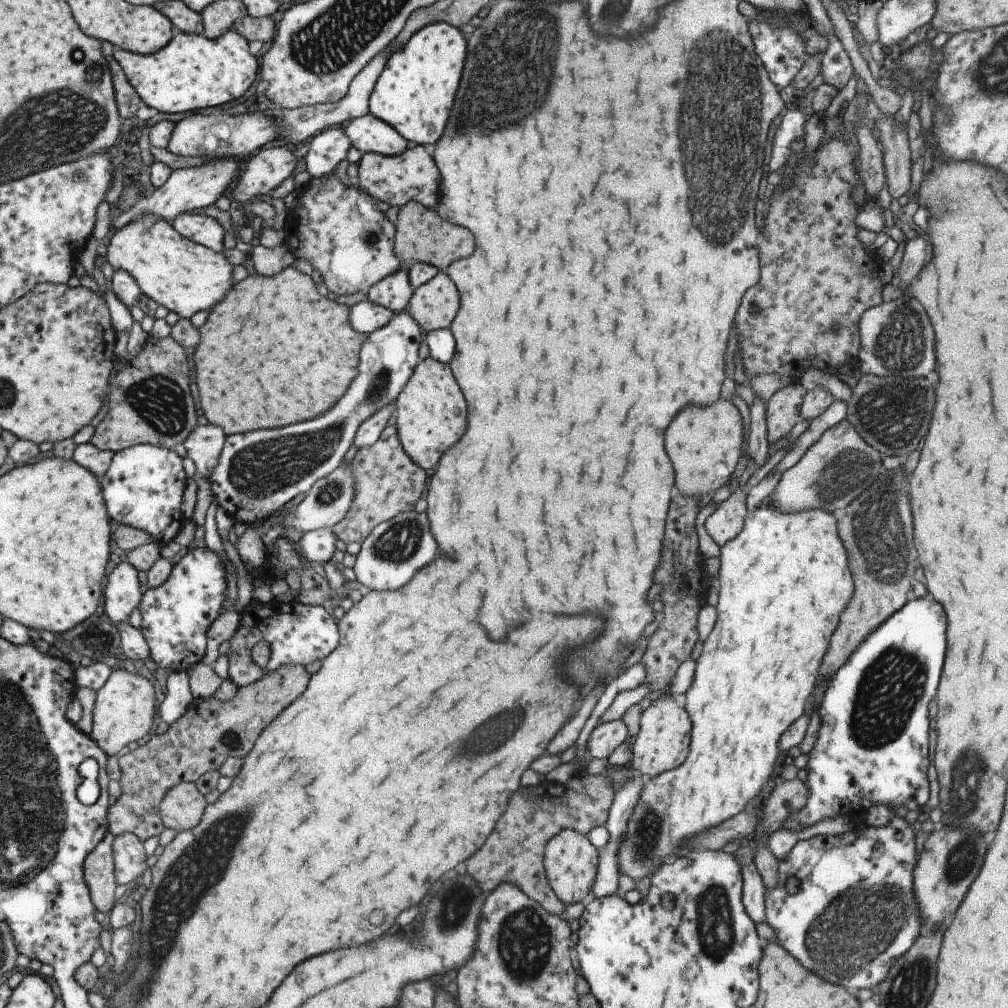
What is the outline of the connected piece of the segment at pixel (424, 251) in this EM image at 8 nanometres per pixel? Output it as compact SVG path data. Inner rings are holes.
M411 201L402 206L394 224L394 254L407 266L424 262L444 272L454 260L460 260L474 252L474 234L468 228L440 220L435 210L424 208L420 202Z

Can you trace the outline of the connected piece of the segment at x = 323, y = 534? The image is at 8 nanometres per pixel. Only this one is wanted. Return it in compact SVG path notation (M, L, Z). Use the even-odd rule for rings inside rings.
M332 529L306 532L295 537L296 550L305 560L312 563L328 563L336 552L336 534Z

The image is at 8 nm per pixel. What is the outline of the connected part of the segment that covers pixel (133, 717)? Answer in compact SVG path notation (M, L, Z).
M112 669L112 674L108 677L105 684L96 690L96 699L93 708L93 724L90 738L96 742L96 745L107 756L120 756L121 751L129 746L130 743L135 745L138 740L150 732L154 716L158 715L156 710L156 690L154 686L140 674L127 672L125 669Z

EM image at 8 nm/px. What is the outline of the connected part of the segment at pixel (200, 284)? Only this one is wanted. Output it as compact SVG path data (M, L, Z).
M152 214L148 218L136 218L130 226L124 226L114 231L109 237L108 253L104 259L112 266L128 272L138 284L142 293L153 299L168 311L178 314L181 319L190 319L194 314L212 310L214 304L218 304L230 290L233 284L233 265L222 252L216 252L212 248L180 236L172 228L171 222L164 222L164 218L154 218Z

